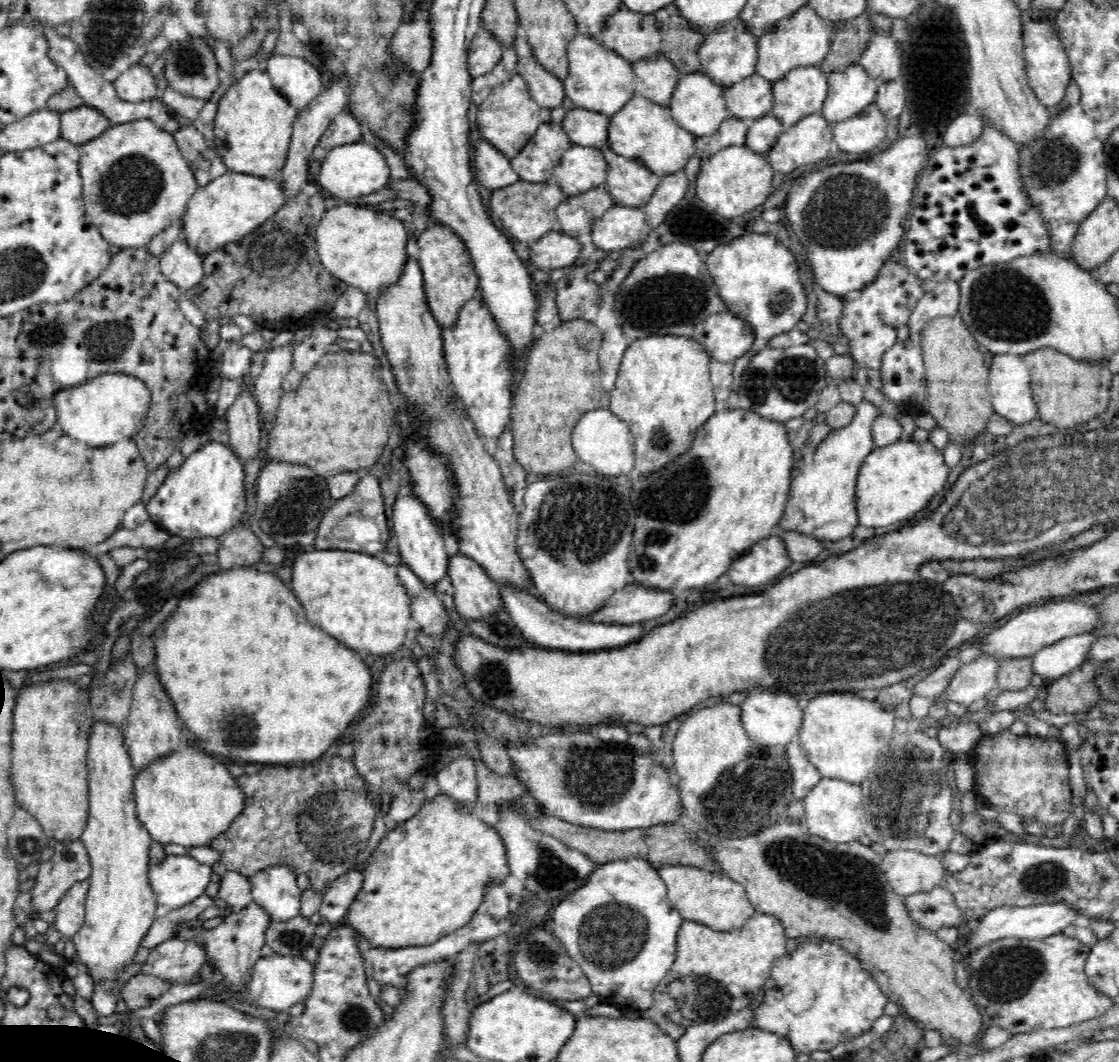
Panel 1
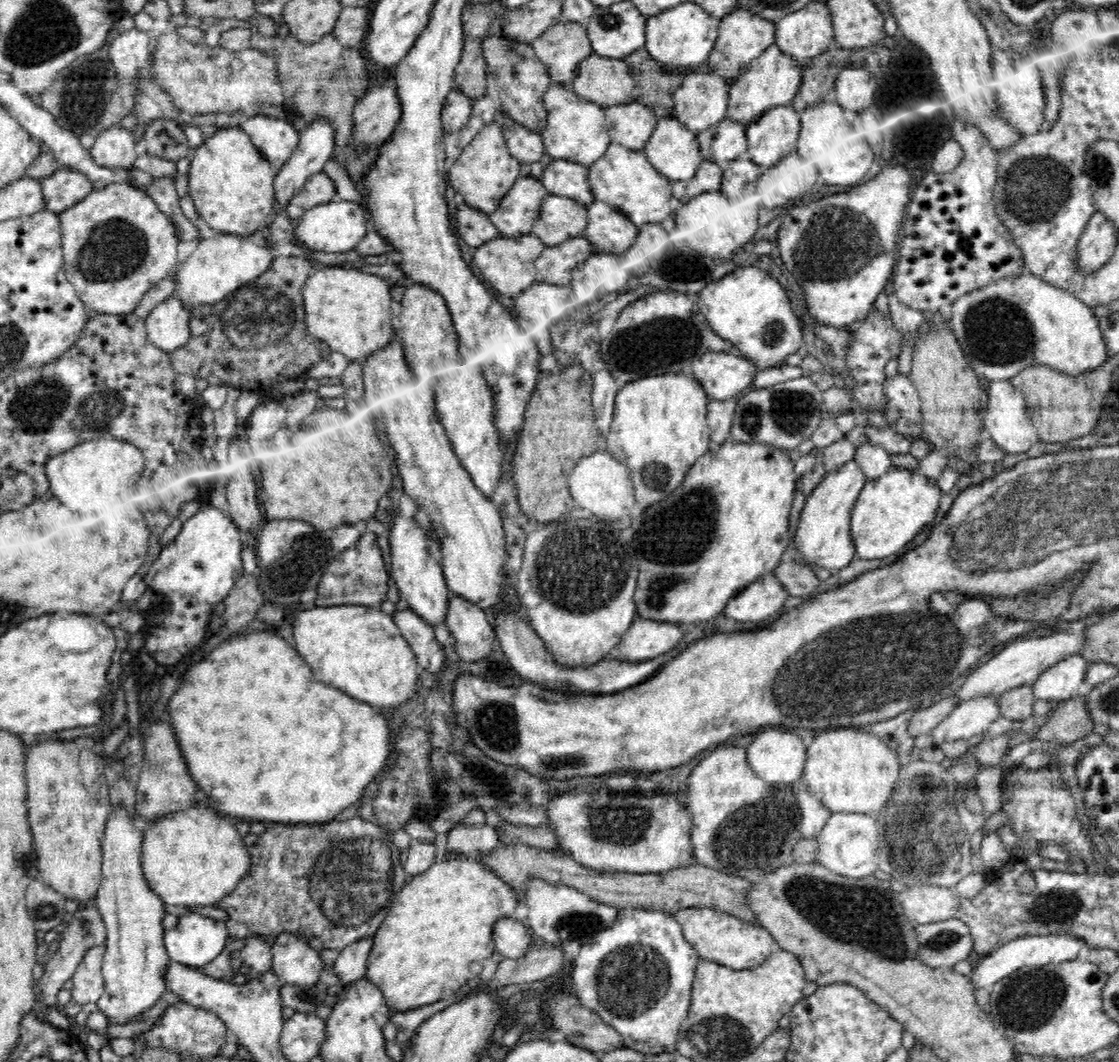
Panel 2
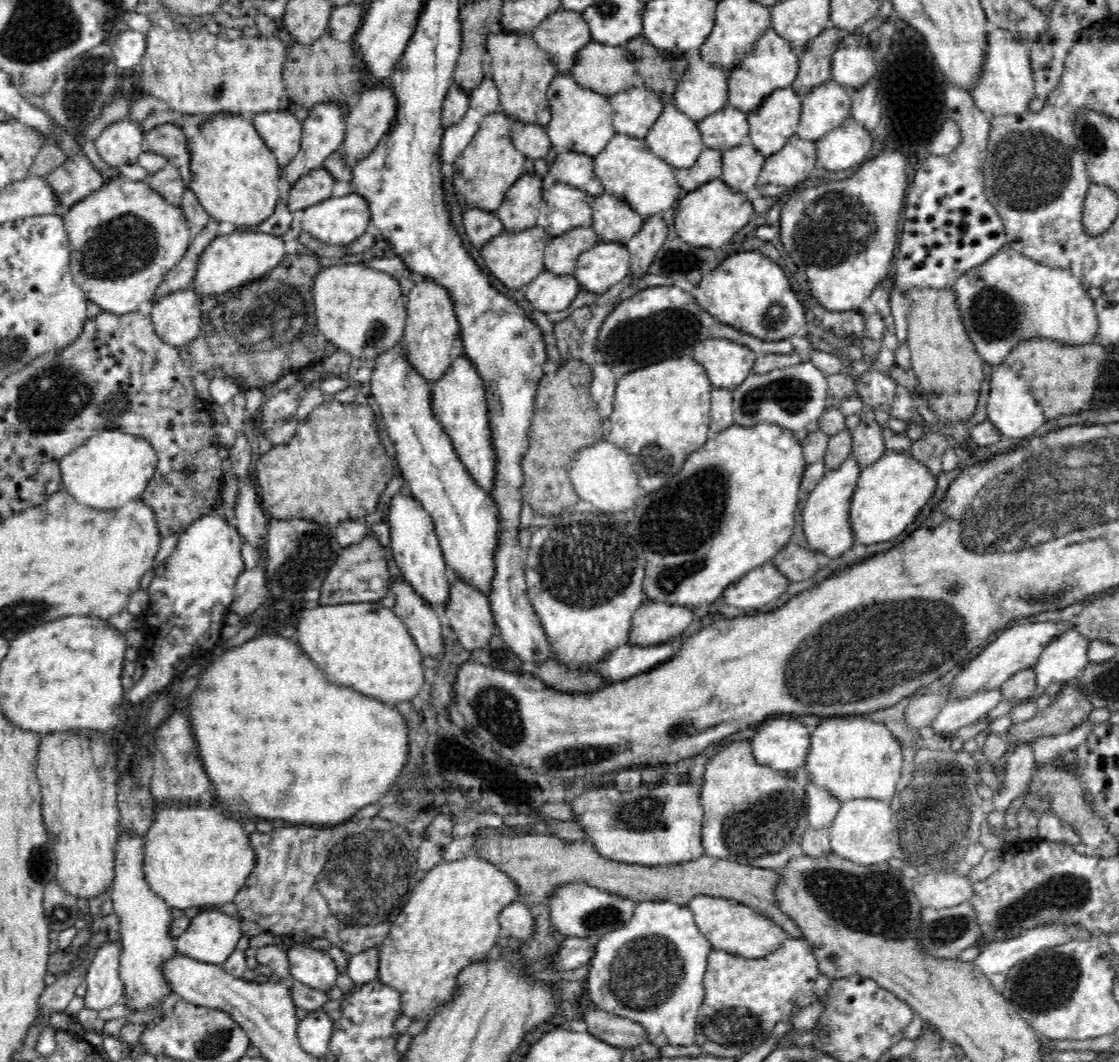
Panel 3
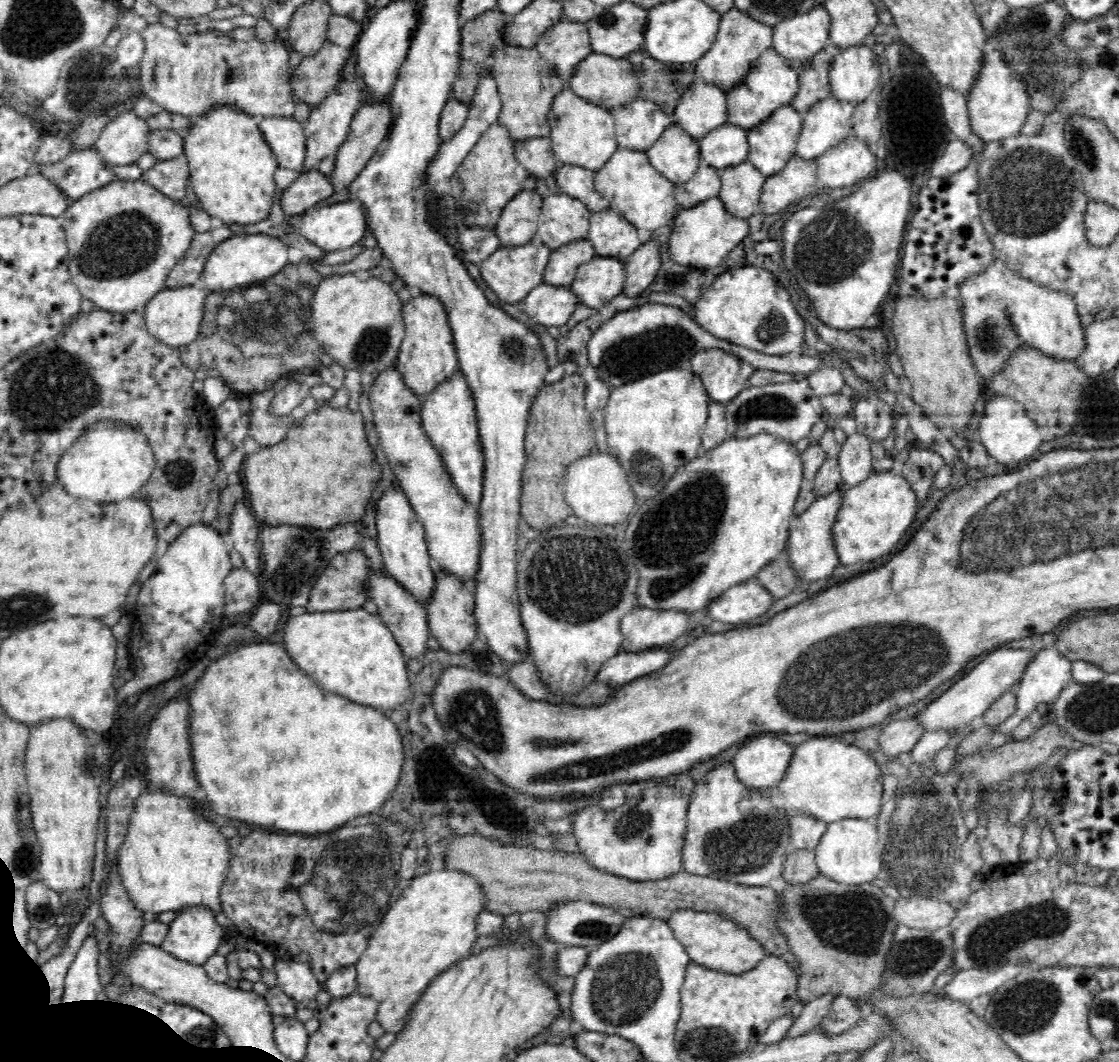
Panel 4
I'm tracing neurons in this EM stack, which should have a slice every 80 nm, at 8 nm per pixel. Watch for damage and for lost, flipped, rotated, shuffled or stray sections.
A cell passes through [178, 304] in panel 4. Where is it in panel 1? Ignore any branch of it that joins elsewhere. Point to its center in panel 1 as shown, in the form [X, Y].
[183, 267]

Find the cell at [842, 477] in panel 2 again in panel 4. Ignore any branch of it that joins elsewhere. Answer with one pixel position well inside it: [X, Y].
[811, 551]

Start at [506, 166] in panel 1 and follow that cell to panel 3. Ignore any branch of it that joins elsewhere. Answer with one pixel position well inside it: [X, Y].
[480, 226]

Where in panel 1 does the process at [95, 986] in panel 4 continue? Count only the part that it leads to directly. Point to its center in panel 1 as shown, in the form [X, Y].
[70, 911]

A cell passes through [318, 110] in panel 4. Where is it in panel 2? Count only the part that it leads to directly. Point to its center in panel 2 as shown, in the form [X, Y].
[317, 144]

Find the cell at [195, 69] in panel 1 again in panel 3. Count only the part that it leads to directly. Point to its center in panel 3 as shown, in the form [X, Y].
[169, 140]

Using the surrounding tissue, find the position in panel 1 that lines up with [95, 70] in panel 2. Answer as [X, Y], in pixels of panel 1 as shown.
[123, 2]

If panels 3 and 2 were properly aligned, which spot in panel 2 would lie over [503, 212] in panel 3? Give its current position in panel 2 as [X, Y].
[498, 223]

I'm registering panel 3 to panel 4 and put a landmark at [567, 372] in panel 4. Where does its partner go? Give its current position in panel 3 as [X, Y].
[571, 361]

